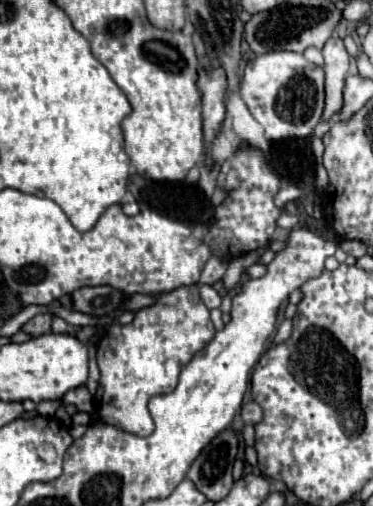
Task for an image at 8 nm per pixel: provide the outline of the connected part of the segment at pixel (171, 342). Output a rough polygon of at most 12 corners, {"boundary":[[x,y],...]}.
{"boundary":[[197,285],[97,343],[105,423],[147,437],[151,397],[215,335]]}

